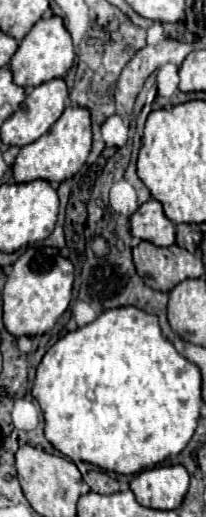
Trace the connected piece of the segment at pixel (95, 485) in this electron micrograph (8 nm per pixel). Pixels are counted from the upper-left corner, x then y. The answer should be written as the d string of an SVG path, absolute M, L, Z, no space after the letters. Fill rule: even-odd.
M92 470L86 474L86 482L90 484L90 490L98 494L114 494L118 492L118 480L102 470Z

